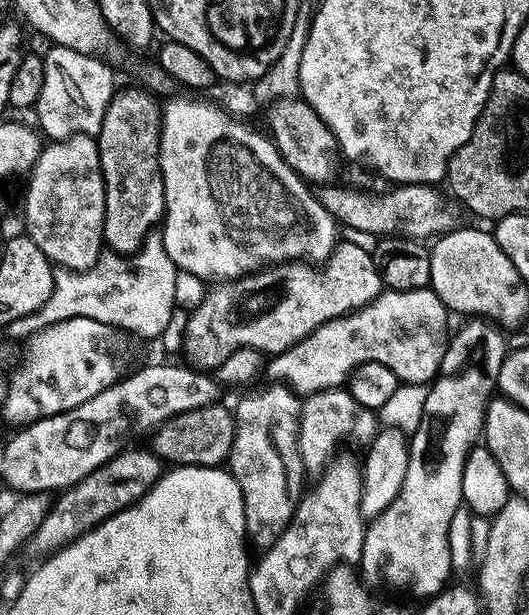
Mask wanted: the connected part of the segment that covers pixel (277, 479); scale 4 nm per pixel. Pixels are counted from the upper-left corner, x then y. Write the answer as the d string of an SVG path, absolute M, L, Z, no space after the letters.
M268 385L258 395L250 395L234 407L236 432L232 448L226 460L227 470L232 472L234 481L238 481L238 489L242 491L244 502L244 533L249 544L259 549L272 547L283 531L288 528L296 505L302 498L305 486L306 468L300 456L300 409L301 396L283 385Z

